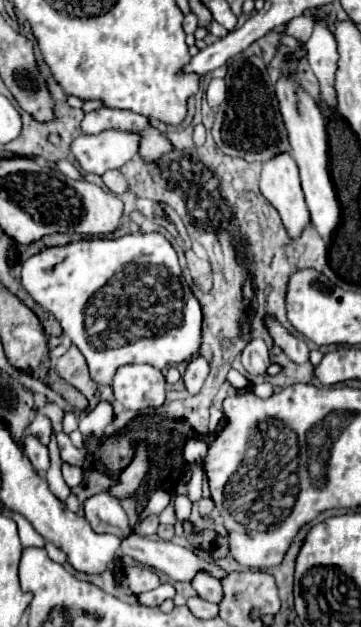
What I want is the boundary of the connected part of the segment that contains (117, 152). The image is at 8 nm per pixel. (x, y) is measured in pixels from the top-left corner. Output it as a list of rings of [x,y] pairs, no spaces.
[[[100,132],[96,136],[78,136],[70,144],[78,166],[86,172],[102,176],[106,170],[122,168],[138,152],[138,134],[130,132]]]

